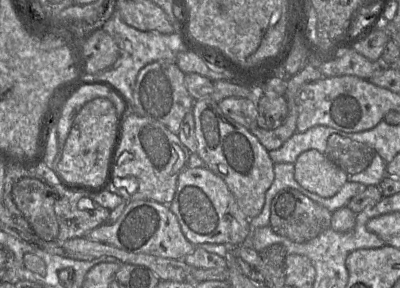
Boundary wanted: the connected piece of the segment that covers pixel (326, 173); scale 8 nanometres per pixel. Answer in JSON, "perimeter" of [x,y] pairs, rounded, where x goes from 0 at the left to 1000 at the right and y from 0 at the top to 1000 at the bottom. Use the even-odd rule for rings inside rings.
{"perimeter":[[[795,521],[753,531],[735,566],[735,618],[768,663],[808,688],[833,684],[873,608]]]}

